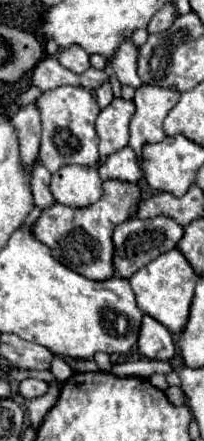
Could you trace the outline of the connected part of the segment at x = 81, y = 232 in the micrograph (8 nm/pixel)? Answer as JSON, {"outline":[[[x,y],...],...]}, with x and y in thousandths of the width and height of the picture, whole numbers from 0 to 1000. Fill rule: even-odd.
{"outline":[[[510,410],[510,438],[490,456],[412,474],[353,474],[275,460],[265,469],[206,478],[157,528],[186,546],[225,551],[255,565],[255,578],[304,601],[451,637],[520,637],[529,628],[559,628],[549,524],[569,519],[569,510],[627,501],[667,483],[686,456],[686,424],[667,415]]]}

